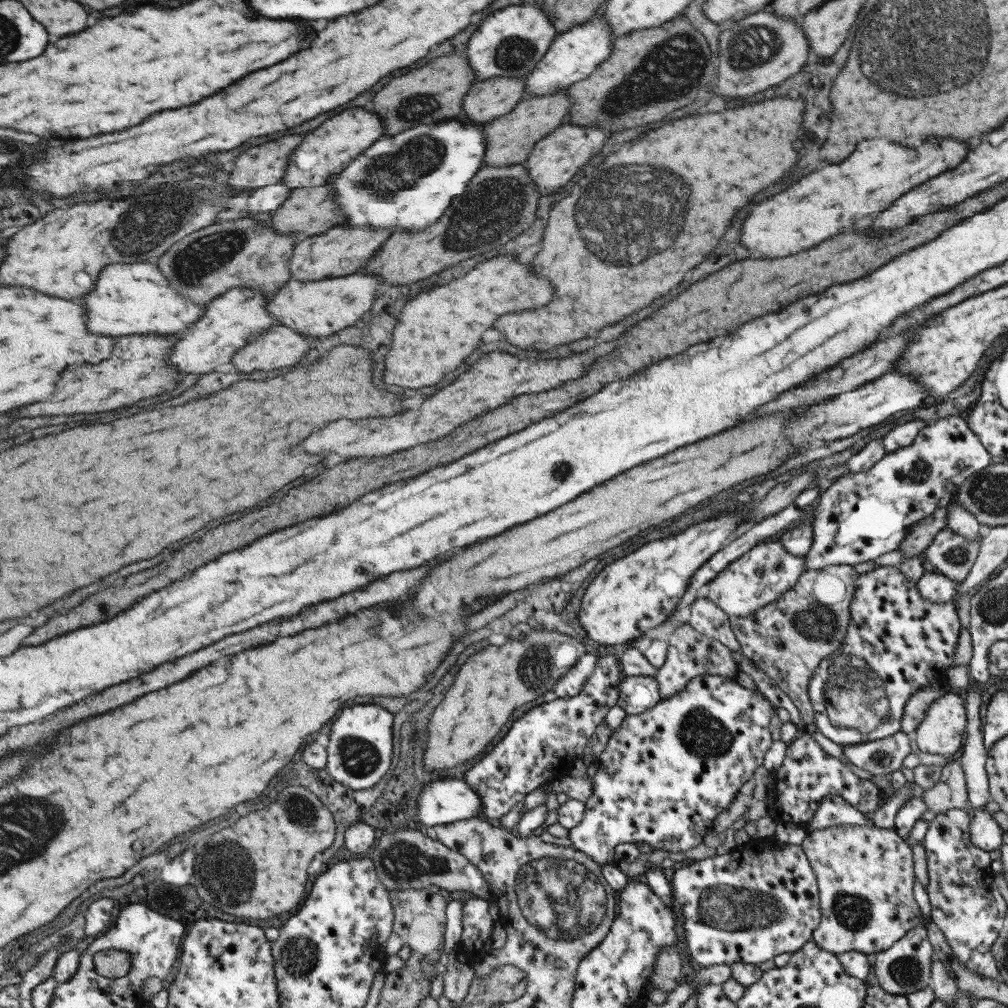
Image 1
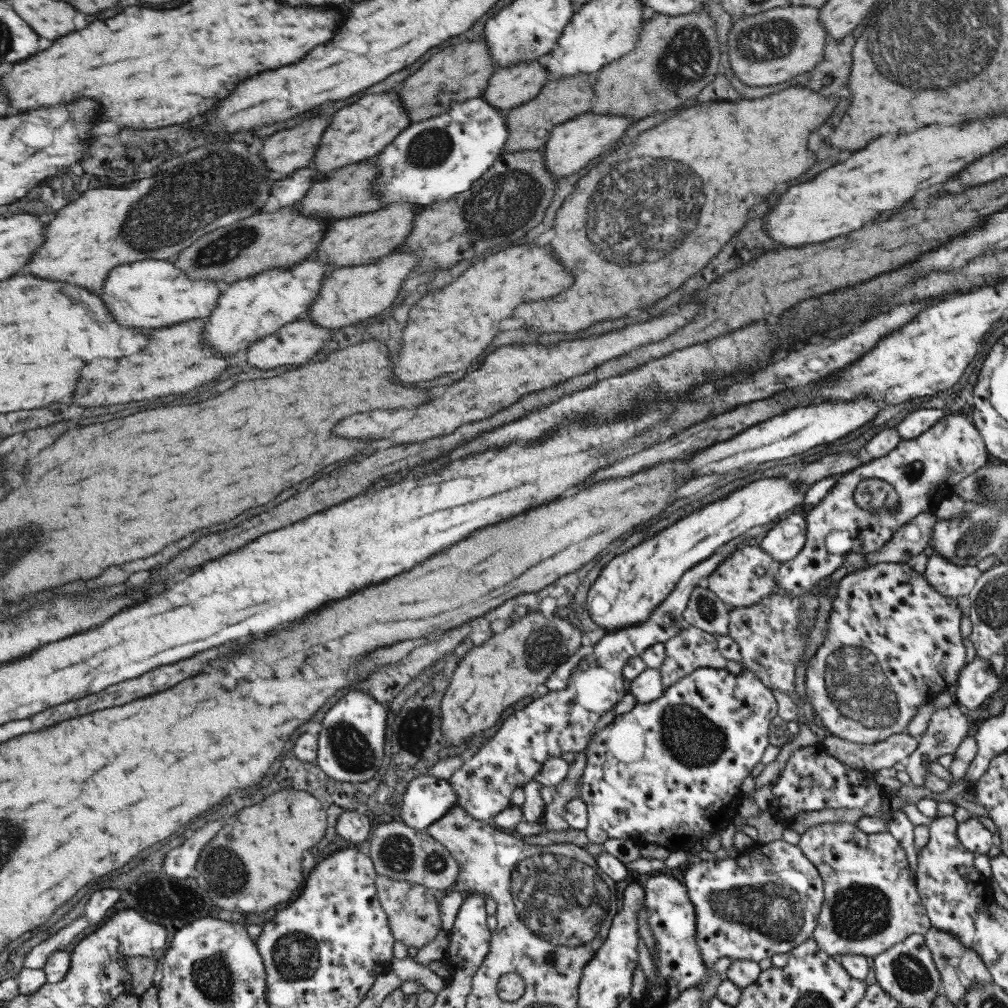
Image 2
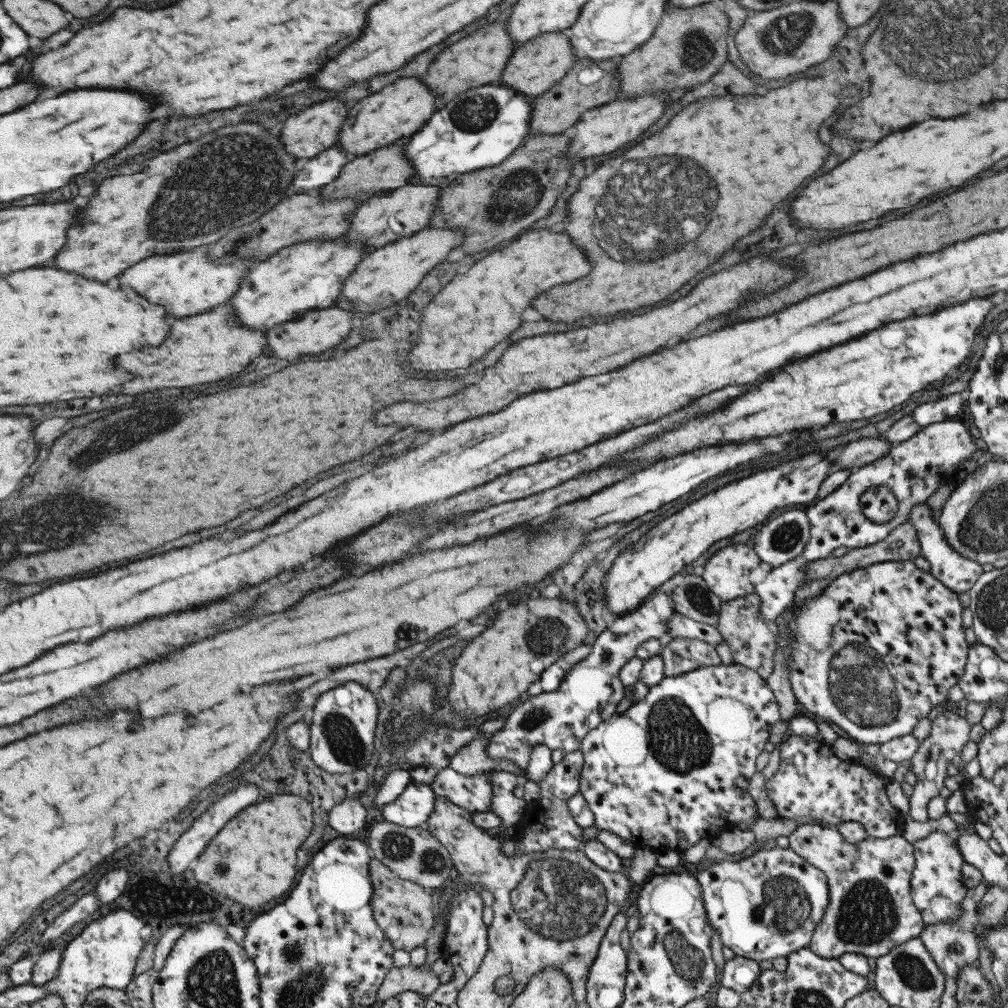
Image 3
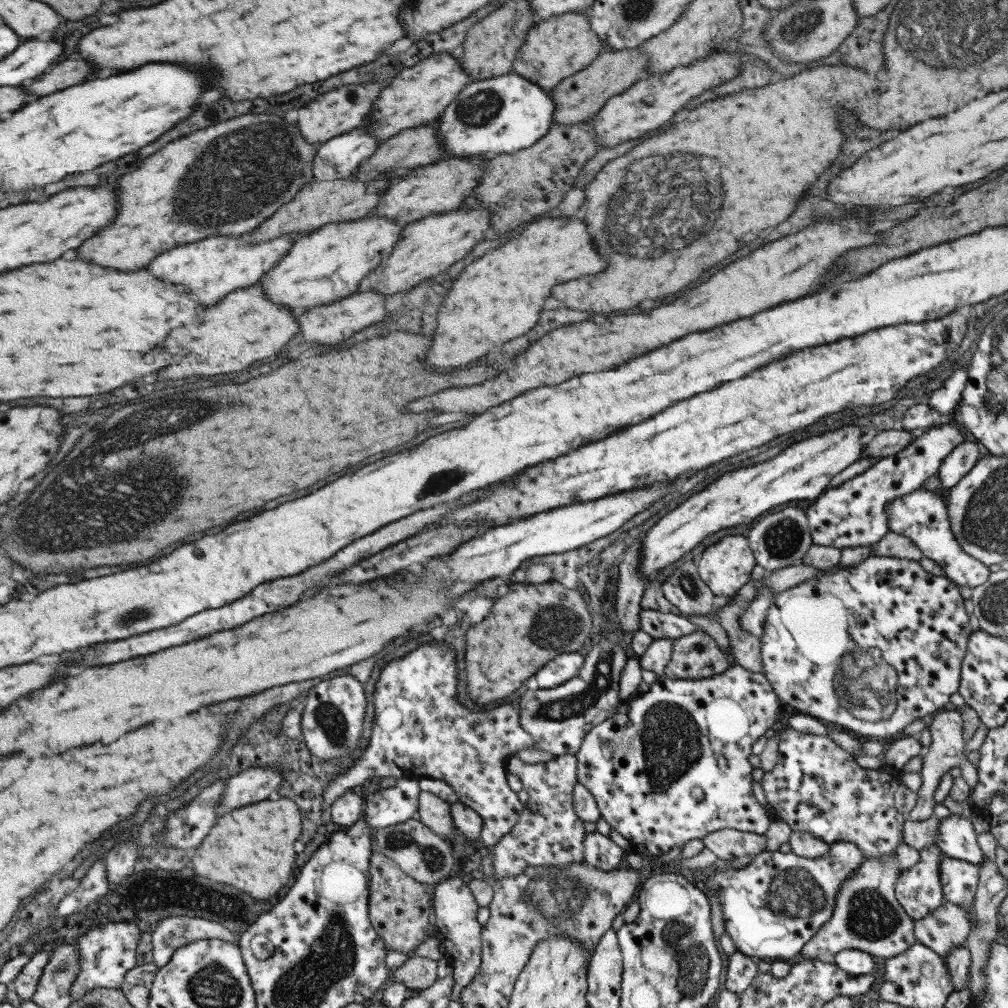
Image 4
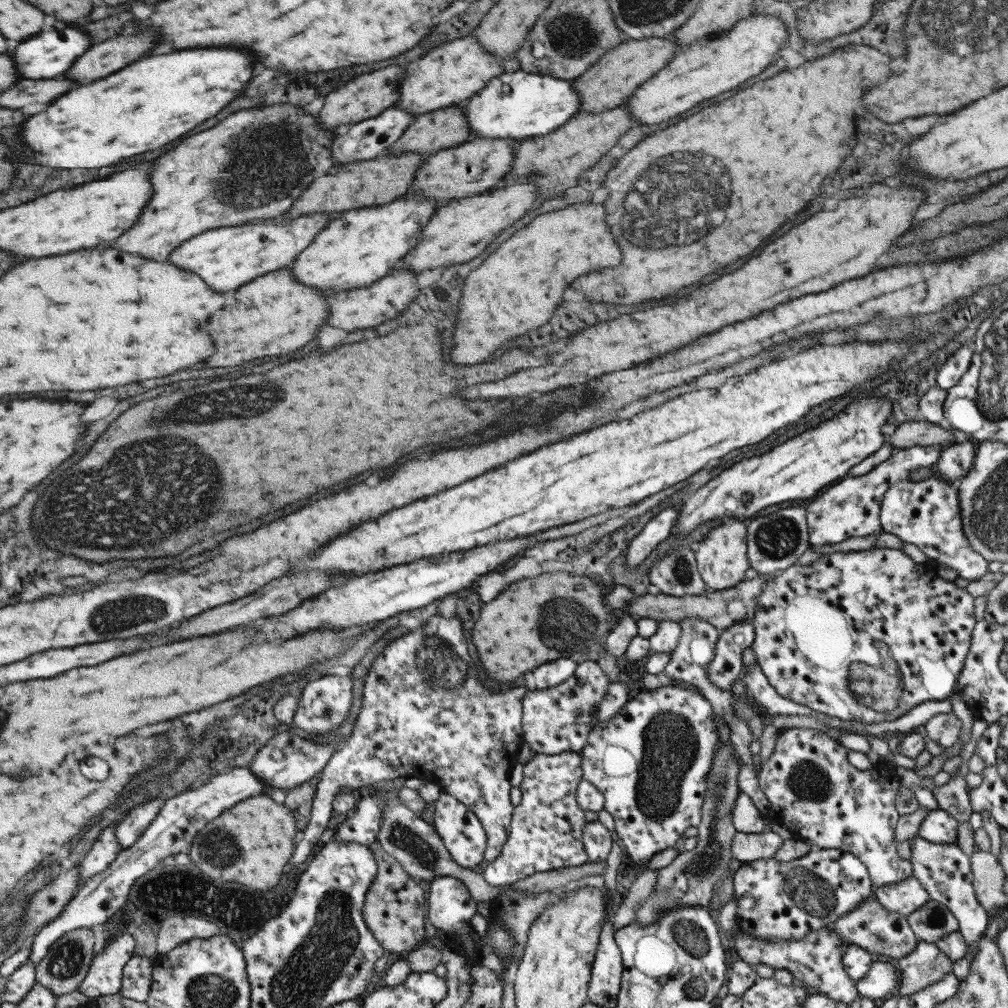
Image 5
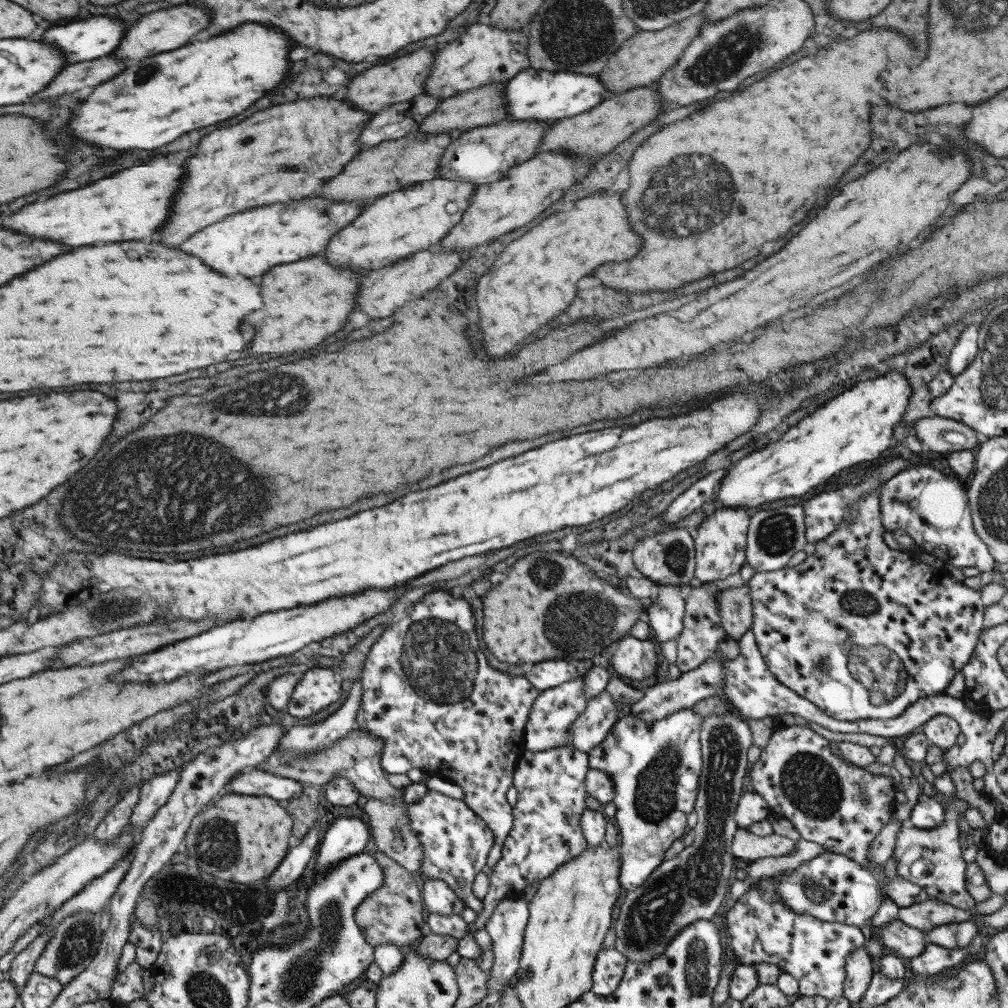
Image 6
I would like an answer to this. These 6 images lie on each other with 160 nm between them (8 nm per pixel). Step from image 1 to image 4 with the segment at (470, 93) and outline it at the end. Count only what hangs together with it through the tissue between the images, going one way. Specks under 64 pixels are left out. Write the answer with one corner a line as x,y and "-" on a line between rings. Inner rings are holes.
585,10
534,22
513,58
510,72
551,91
561,80
583,70
602,50
602,42
591,30
589,17

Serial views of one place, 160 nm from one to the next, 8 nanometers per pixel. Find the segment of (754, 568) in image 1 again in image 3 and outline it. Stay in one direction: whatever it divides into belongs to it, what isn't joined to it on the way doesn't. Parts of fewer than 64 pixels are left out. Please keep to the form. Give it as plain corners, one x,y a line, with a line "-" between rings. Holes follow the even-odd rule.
733,544
719,549
713,554
703,566
701,579
705,581
707,589
715,594
721,602
735,600
747,594
755,592
754,585
749,582
749,572
760,564
759,558
755,555
753,548
745,544

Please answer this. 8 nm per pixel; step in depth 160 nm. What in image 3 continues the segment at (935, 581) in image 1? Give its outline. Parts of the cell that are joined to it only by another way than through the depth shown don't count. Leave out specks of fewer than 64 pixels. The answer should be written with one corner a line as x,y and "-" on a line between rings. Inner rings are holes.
926,503
914,504
909,511
907,521
915,532
917,532
917,541
919,541
920,556
929,564
928,574
935,580
939,580
946,587
955,592
955,594
968,592
973,583
982,574
981,565
977,562
959,556
955,550
948,546
937,526
934,513
931,512

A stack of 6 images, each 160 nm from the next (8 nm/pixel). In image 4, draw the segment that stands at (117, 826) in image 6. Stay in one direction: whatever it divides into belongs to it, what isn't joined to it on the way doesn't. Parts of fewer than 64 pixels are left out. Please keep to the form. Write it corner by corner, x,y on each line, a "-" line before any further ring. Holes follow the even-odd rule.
102,856
94,862
74,890
60,900
58,916
69,916
84,910
85,906
101,900
109,891
106,856

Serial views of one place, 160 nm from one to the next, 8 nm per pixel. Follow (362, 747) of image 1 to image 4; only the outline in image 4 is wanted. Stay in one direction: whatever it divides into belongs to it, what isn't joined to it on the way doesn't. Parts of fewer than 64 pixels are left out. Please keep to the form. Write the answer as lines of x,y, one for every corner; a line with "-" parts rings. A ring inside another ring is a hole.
345,675
339,678
323,678
308,690
306,697
307,701
300,713
300,733
308,751
321,760
351,754
359,744
365,714
366,702
362,683

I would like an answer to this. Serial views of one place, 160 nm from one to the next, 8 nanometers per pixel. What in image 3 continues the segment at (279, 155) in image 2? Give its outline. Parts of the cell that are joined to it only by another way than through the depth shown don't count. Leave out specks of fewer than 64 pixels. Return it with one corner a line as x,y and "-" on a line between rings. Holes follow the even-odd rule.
323,100
307,110
300,110
296,114
291,114
283,123
283,130
280,131
280,141
284,146
286,153
293,155
296,159
304,161
314,157
322,150
336,144
338,132
342,128
344,118
347,116
347,106
339,100

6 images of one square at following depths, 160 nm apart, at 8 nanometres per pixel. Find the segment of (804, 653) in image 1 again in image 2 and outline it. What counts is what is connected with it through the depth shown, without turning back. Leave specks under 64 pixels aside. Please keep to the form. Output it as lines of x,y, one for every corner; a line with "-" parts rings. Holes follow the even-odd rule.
830,576
819,580
809,588
807,593
797,595
795,597
785,597
785,593
777,586
769,596
755,602
753,606
745,606
745,608
735,608
728,612
728,635
736,642
738,651
743,661
742,667
749,670
755,677
763,683
768,689
778,688
786,692
791,700
796,704
798,710
803,712
806,718
811,716
812,708
808,703
801,705
797,702
797,696
793,692
794,670
803,654
803,632
798,630
799,608
803,606
803,600
807,596
817,599
817,595
823,594
830,600
835,598
837,592
836,583
831,583

